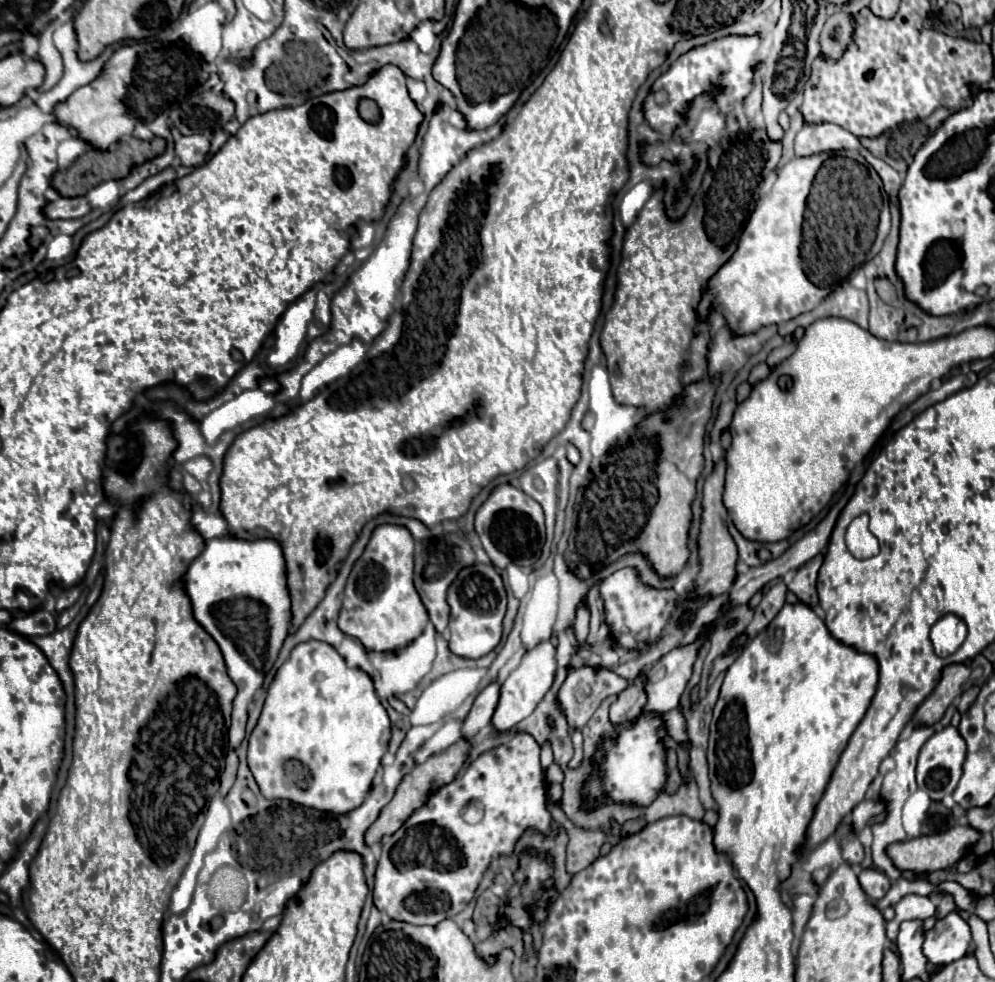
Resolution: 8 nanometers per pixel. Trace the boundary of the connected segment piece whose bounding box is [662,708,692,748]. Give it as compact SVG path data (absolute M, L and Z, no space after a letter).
M676 708L674 712L666 712L662 716L666 716L666 728L670 728L670 736L674 736L676 742L684 742L688 748L692 748L690 736L688 736L688 724L682 710Z

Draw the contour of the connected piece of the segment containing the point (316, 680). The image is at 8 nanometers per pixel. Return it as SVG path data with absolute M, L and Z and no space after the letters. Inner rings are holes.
M310 640L298 644L292 650L290 658L280 666L274 682L268 688L264 710L248 742L248 766L260 786L262 796L270 800L290 800L320 812L346 814L364 802L372 786L372 778L380 766L382 756L388 750L390 718L380 704L372 680L366 672L348 668L344 658L330 644ZM292 758L308 766L310 774L314 776L312 786L306 792L298 792L296 786L284 782L284 764Z

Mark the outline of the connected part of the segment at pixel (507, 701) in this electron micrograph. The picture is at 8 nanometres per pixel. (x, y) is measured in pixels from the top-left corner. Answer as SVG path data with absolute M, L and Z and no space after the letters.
M550 642L538 644L536 648L528 650L522 656L520 666L506 678L506 682L500 688L500 700L496 706L496 712L492 716L492 728L496 732L508 732L512 726L516 726L520 720L532 714L536 704L542 700L542 696L548 692L552 680L554 680L554 670L556 670L556 660L554 660L554 646Z

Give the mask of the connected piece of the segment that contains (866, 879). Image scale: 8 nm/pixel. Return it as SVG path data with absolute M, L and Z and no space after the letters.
M864 868L864 870L860 870L858 880L860 880L862 890L864 890L872 900L884 898L886 892L888 892L890 886L892 886L890 878L888 878L882 870L878 870L878 868Z

